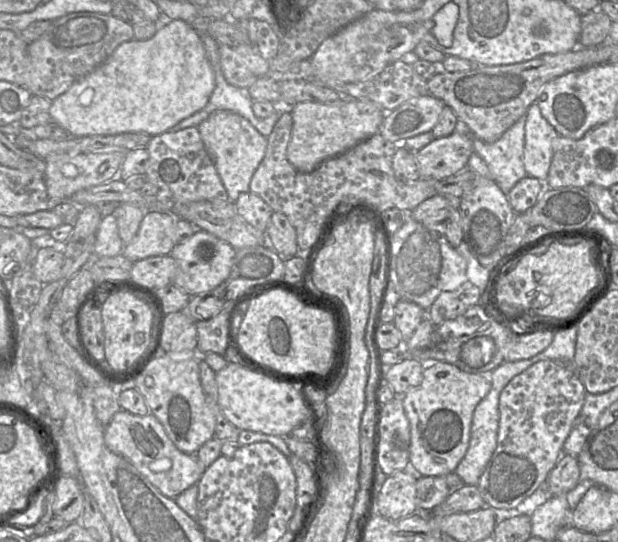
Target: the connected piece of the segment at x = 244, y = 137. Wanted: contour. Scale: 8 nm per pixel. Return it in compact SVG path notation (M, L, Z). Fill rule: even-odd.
M216 110L197 126L207 151L212 156L217 172L230 201L249 191L252 176L263 160L268 146L263 136L241 115L229 110Z

